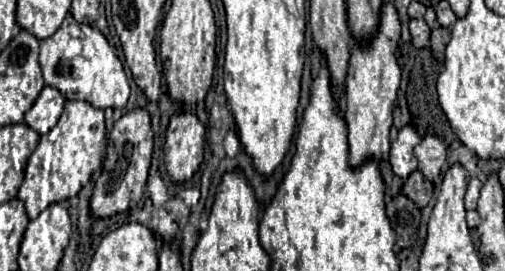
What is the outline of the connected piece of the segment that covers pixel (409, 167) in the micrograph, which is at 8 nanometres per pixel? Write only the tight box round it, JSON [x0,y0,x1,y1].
[389,125,421,179]

